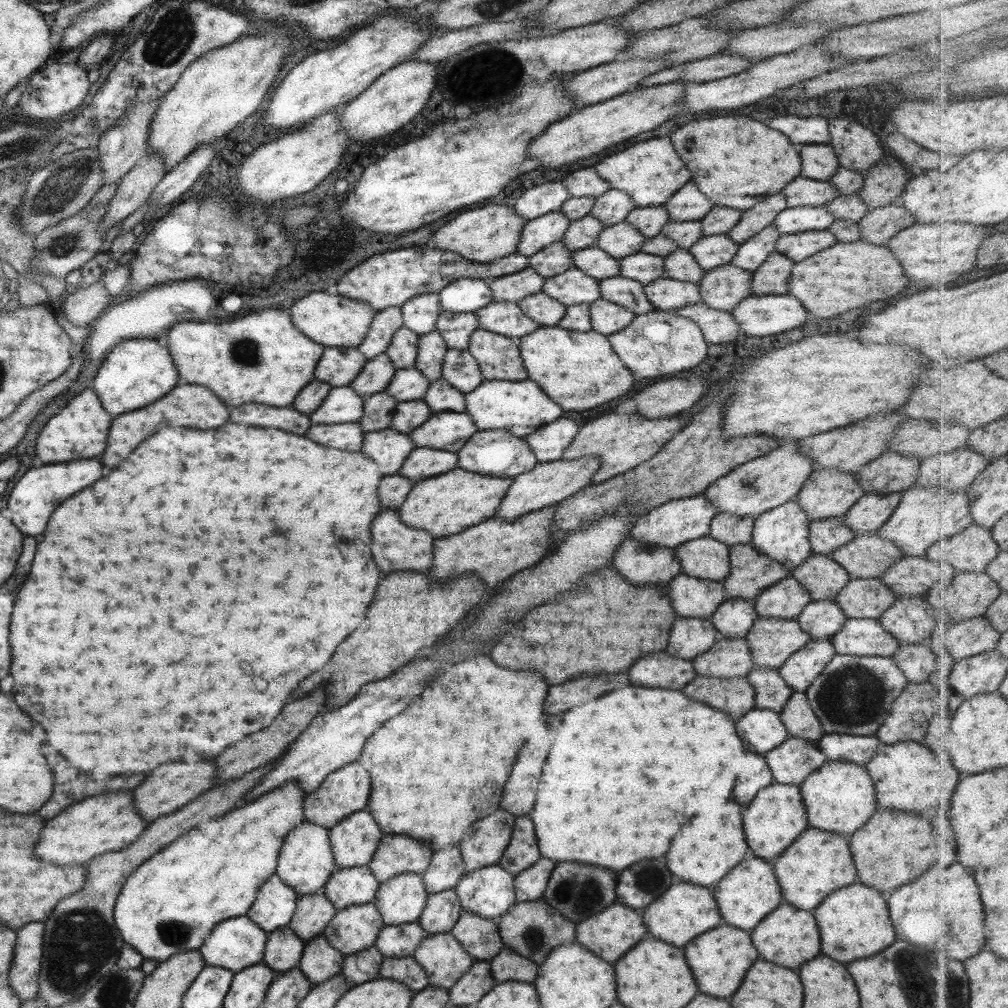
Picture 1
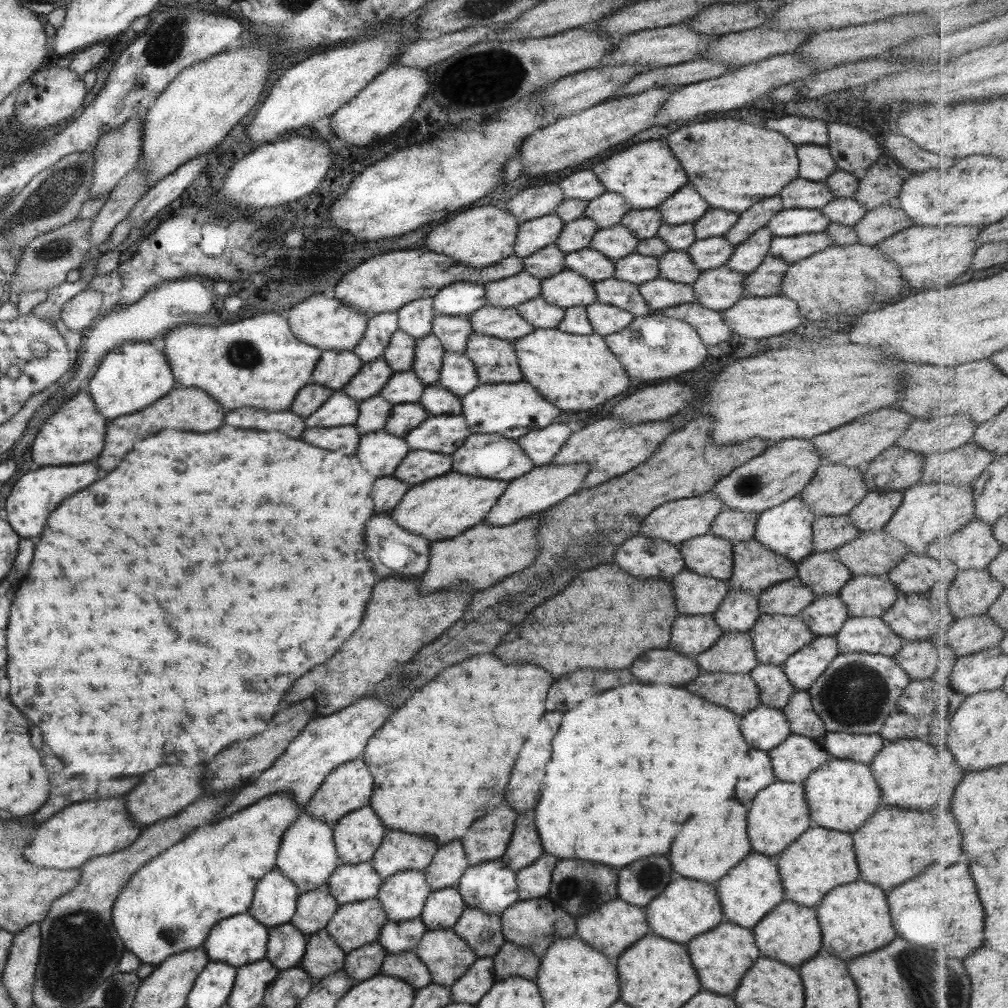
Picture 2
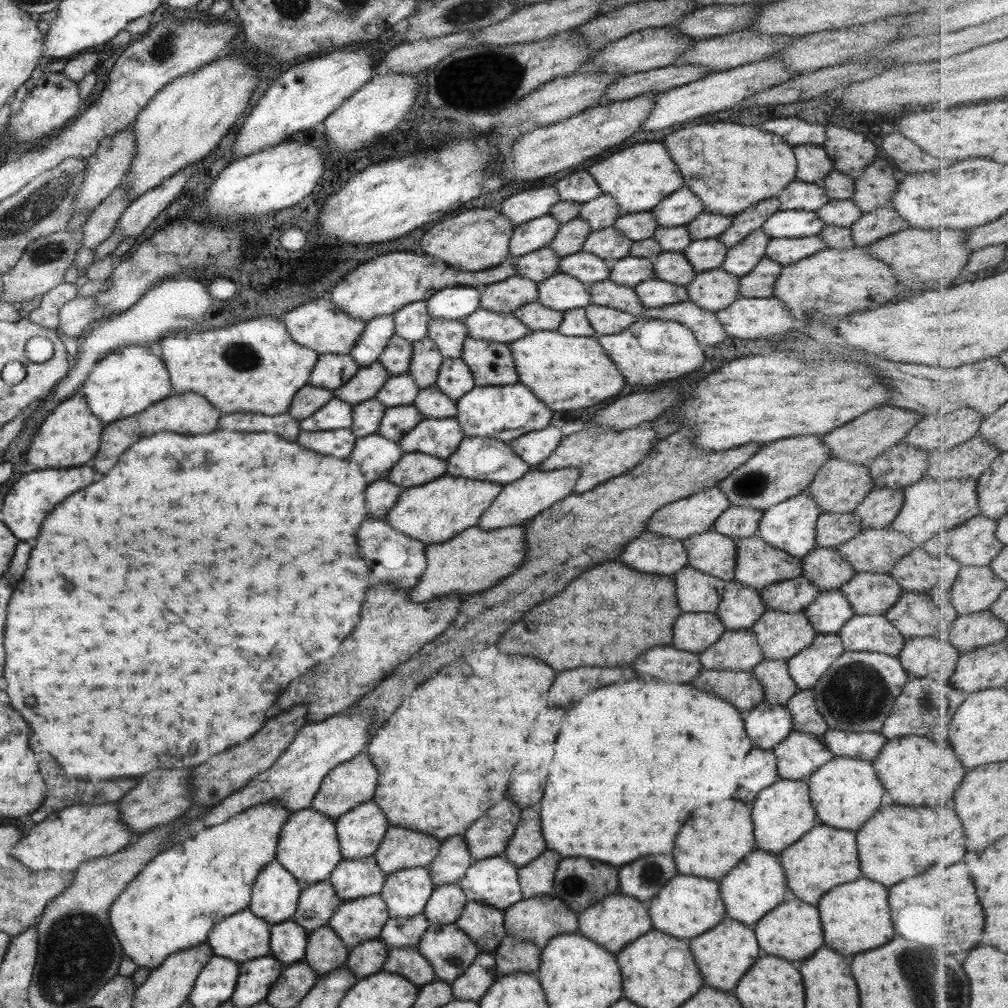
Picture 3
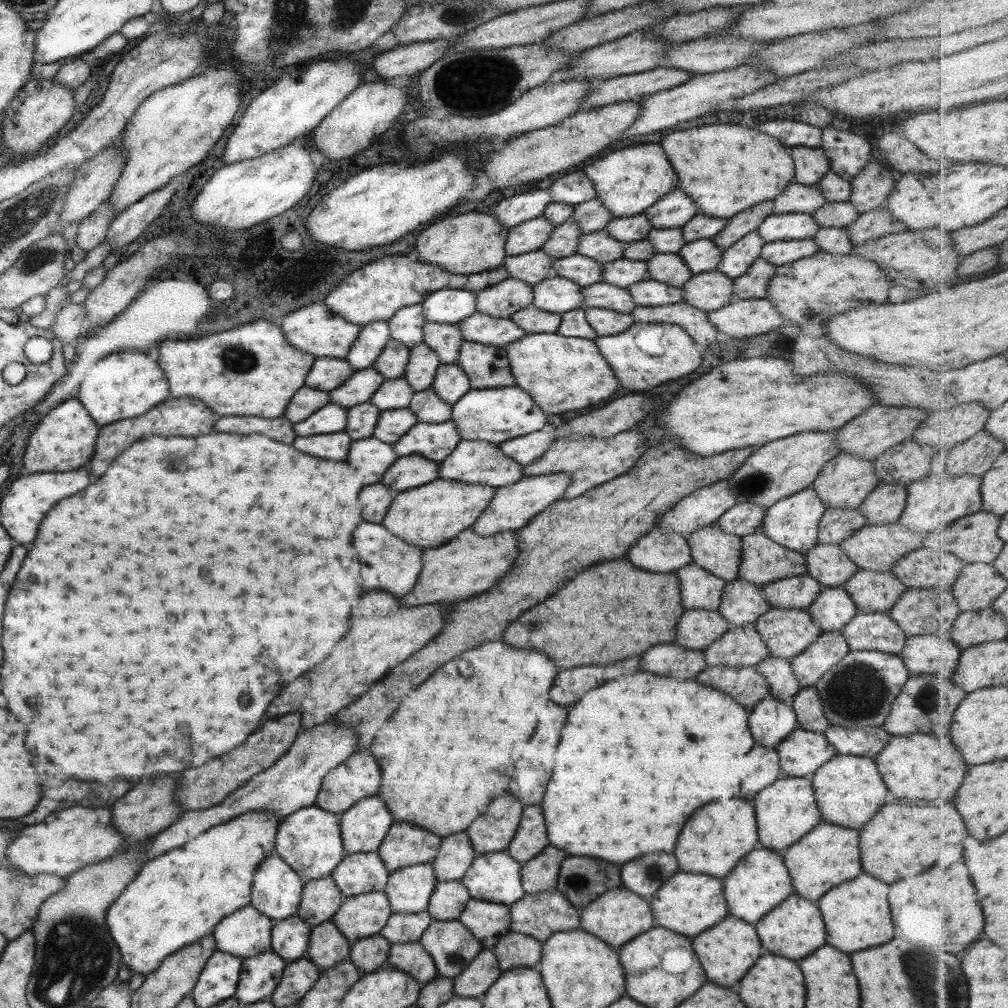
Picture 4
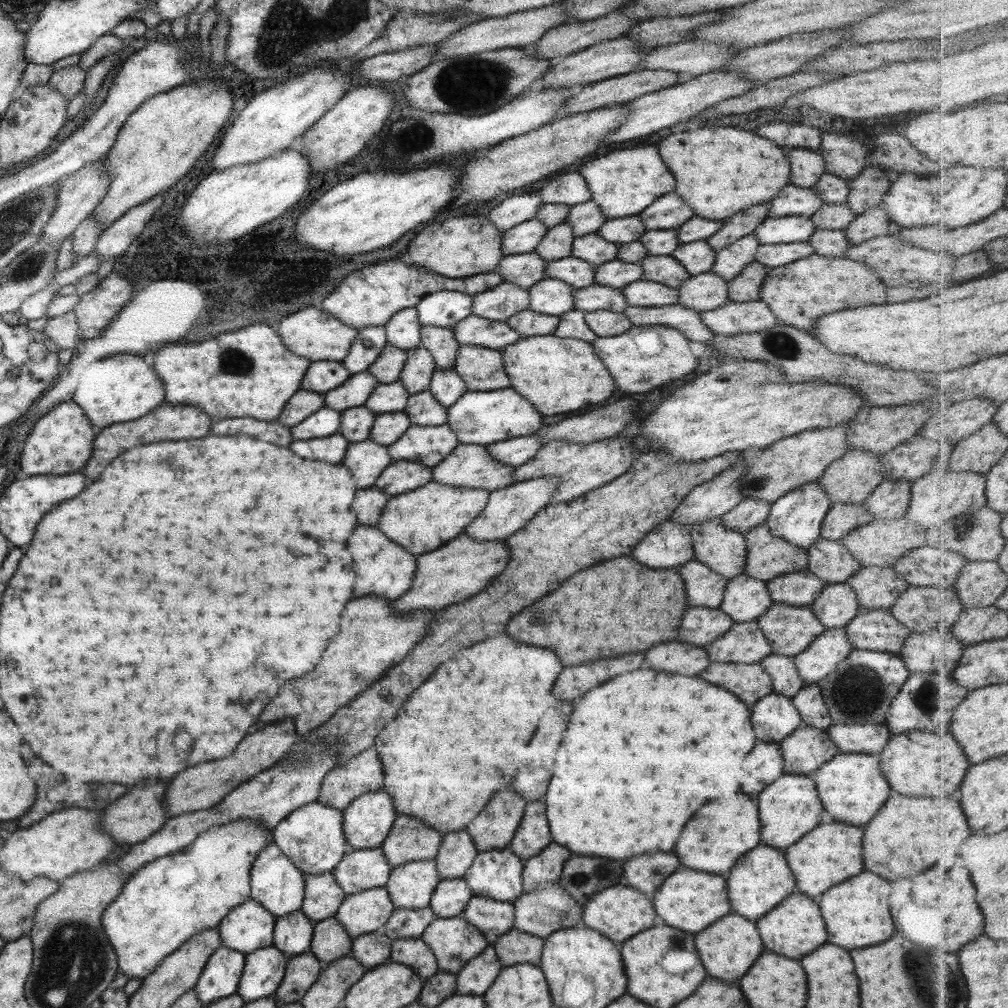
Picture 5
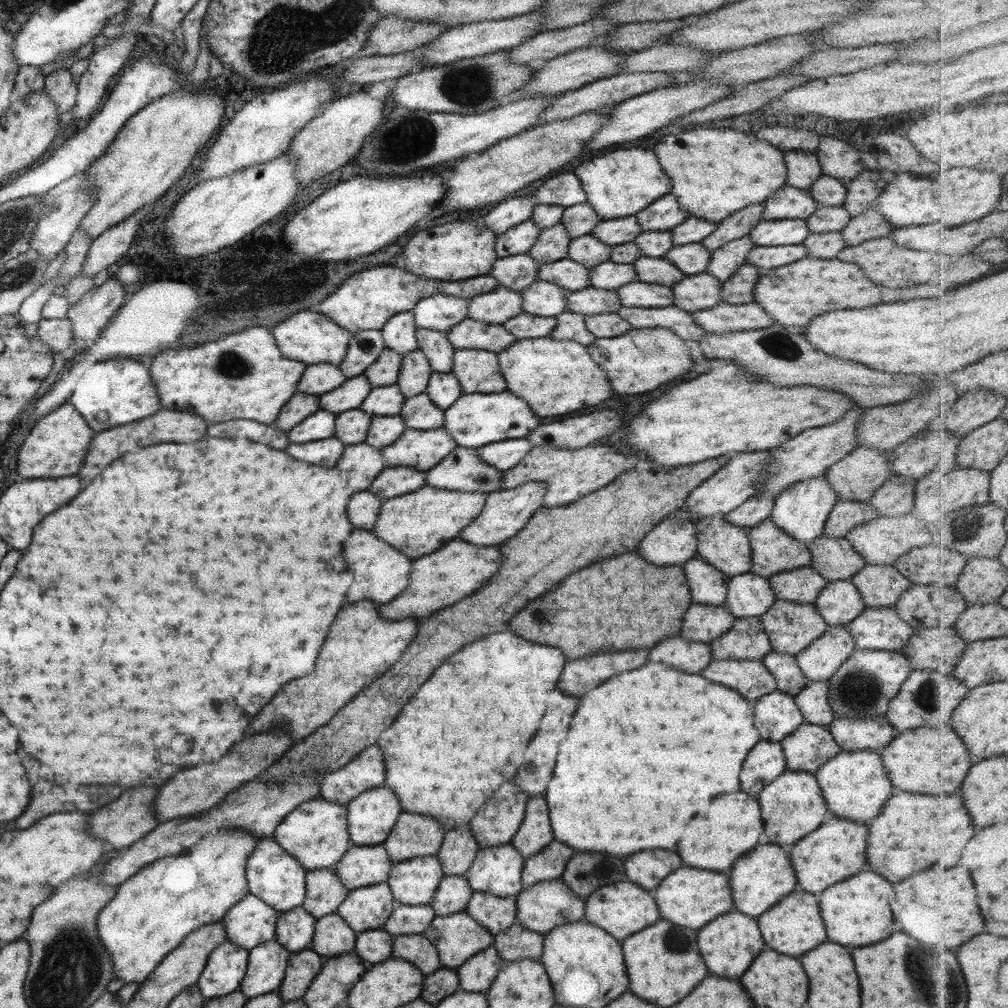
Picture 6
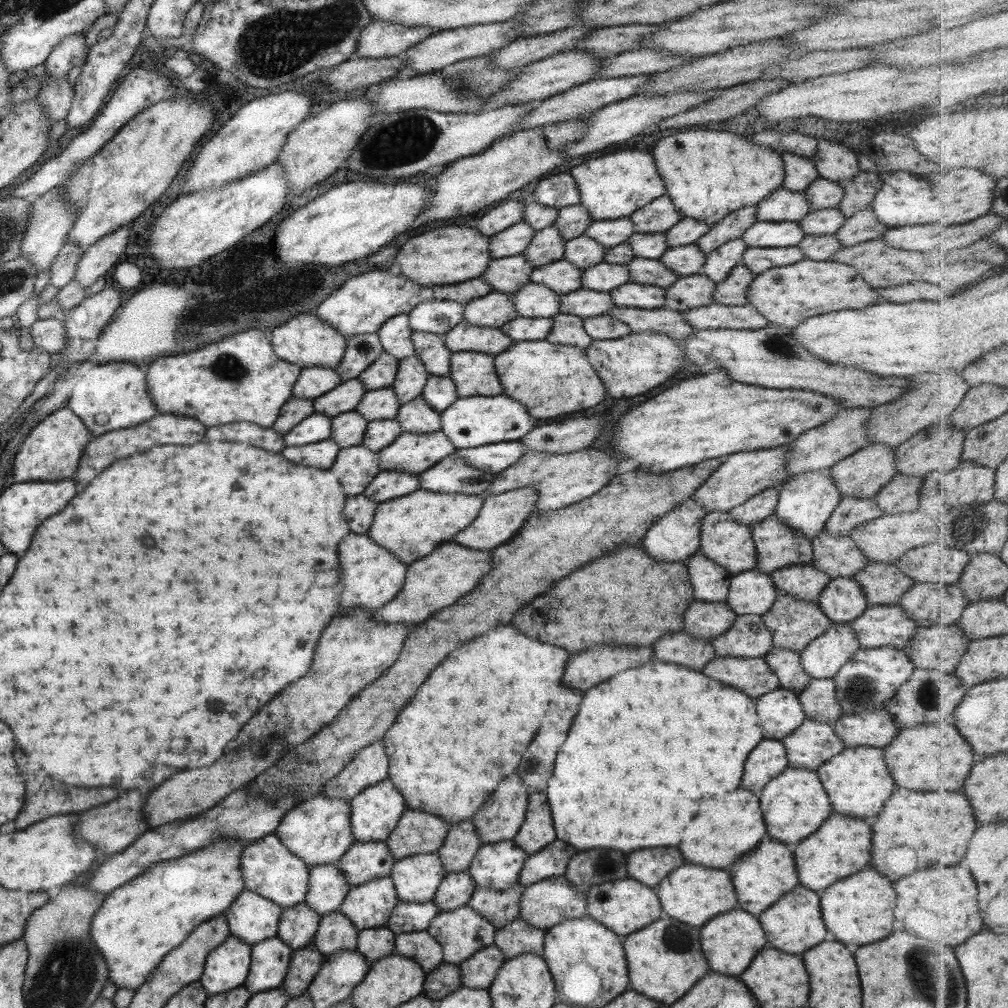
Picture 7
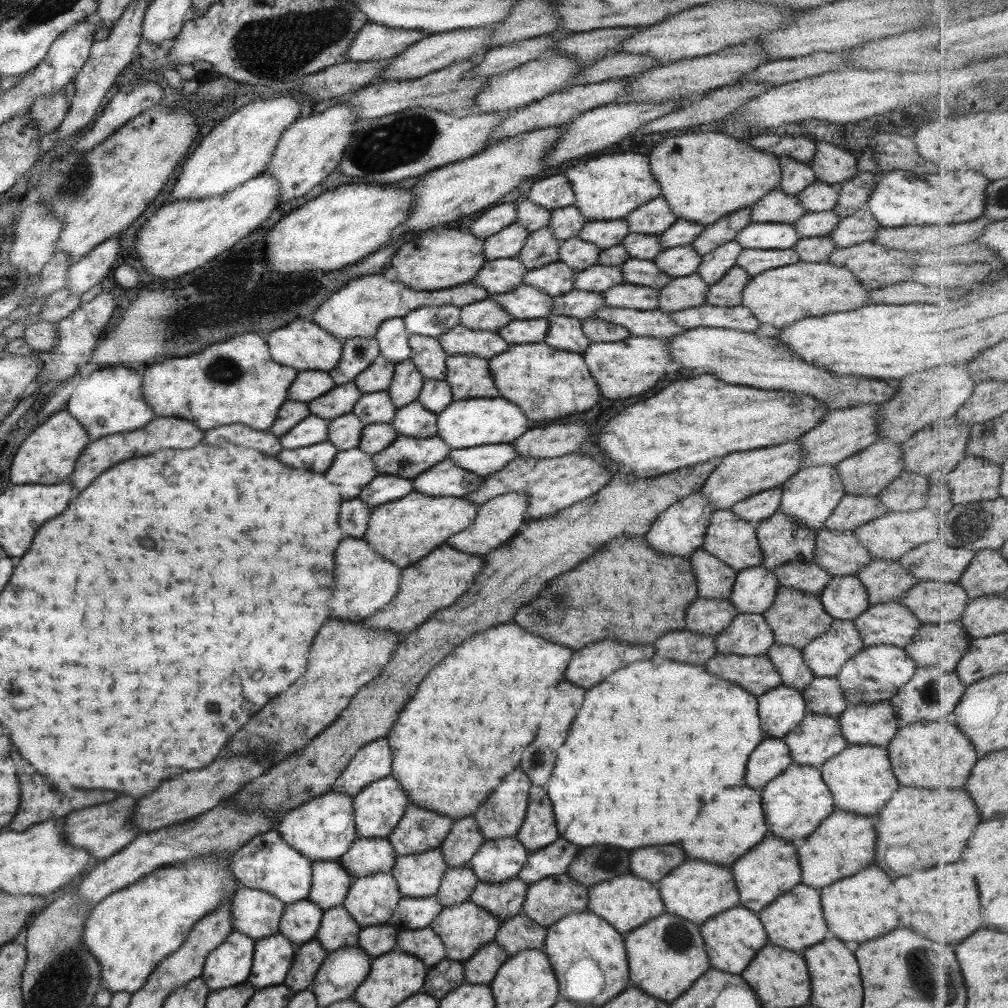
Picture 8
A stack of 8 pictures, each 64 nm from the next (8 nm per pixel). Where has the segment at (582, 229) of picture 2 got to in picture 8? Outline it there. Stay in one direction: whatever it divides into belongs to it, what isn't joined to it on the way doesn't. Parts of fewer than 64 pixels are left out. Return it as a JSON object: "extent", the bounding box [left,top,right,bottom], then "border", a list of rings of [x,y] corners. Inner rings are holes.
{"extent":[517,227,559,270],"border":[[[543,227],[527,235],[517,257],[527,270],[539,268],[558,260],[559,243],[552,231]]]}

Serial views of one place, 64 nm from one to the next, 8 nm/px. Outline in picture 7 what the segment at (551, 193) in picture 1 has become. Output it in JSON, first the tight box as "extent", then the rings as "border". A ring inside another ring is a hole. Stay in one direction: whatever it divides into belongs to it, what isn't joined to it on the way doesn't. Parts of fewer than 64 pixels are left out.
{"extent":[474,199,524,237],"border":[[[511,199],[503,201],[482,216],[474,227],[477,231],[488,237],[523,221],[524,201]]]}

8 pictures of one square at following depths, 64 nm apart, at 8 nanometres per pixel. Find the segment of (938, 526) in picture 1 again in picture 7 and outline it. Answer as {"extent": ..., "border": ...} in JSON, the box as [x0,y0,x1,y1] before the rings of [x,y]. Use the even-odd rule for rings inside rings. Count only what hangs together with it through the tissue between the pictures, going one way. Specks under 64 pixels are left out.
{"extent":[918,461,997,519],"border":[[[962,461],[951,472],[931,471],[922,478],[921,488],[918,490],[919,508],[927,515],[941,519],[948,515],[952,508],[971,503],[986,503],[995,499],[997,489],[997,472],[995,468],[989,468],[974,462]]]}

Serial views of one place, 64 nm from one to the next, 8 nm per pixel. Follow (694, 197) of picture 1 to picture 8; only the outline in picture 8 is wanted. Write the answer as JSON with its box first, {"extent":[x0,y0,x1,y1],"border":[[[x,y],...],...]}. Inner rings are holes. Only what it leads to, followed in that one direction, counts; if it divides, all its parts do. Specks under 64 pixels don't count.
{"extent":[624,198,678,235],"border":[[[655,198],[637,210],[632,210],[624,220],[630,233],[660,235],[678,219],[667,208],[667,202],[663,198]]]}

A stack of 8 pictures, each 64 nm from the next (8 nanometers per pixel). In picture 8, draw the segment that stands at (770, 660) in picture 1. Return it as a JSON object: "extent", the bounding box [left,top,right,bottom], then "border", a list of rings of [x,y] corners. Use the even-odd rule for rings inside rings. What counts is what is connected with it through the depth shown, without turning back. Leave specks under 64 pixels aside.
{"extent":[762,587,832,649],"border":[[[777,587],[774,601],[762,612],[765,624],[774,636],[774,643],[802,649],[811,639],[827,632],[832,623],[831,617],[822,609],[817,595],[805,594],[794,588]]]}

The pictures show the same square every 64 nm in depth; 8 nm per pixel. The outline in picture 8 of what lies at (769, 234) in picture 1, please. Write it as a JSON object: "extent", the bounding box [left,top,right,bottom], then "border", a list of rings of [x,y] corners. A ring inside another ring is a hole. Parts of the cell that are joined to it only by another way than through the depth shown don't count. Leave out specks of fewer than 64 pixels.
{"extent":[695,240,742,286],"border":[[[735,240],[711,249],[711,252],[700,256],[700,263],[695,273],[705,284],[709,286],[715,284],[735,265],[742,249],[742,246]]]}

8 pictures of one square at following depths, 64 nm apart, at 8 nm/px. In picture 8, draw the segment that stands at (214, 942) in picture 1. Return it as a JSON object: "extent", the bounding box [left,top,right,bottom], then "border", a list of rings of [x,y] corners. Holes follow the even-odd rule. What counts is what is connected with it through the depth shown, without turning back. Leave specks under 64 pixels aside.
{"extent":[230,886,284,940],"border":[[[239,886],[230,898],[230,919],[233,931],[251,940],[271,936],[278,932],[278,922],[284,904],[274,896]]]}

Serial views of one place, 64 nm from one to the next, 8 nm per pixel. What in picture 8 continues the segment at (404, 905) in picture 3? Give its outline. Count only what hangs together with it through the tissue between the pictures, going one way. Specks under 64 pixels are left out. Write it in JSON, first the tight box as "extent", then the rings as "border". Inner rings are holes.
{"extent":[390,848,447,897],"border":[[[439,848],[398,856],[390,873],[401,897],[434,896],[447,870]]]}

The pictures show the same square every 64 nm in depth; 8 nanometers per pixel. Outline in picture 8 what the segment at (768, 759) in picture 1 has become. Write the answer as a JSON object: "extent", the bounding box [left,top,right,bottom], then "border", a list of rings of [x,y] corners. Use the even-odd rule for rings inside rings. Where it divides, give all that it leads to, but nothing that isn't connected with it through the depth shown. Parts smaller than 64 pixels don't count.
{"extent":[782,712,848,769],"border":[[[808,712],[782,741],[789,749],[792,762],[816,769],[848,746],[839,732],[837,720]]]}

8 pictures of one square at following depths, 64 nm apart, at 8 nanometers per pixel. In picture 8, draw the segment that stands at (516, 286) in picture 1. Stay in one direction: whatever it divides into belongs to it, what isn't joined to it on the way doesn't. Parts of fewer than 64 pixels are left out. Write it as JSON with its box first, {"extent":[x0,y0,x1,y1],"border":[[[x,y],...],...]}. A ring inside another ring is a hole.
{"extent":[459,296,512,332],"border":[[[489,296],[463,305],[459,310],[459,325],[471,330],[496,332],[512,319],[512,316]]]}

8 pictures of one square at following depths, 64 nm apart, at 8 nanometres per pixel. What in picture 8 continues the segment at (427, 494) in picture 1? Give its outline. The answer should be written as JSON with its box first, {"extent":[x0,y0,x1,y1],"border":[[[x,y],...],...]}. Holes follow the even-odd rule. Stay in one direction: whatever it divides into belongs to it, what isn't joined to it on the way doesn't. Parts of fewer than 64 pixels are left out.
{"extent":[363,491,478,570],"border":[[[411,491],[402,499],[372,508],[363,539],[372,548],[371,552],[403,570],[421,560],[429,551],[445,544],[451,535],[467,528],[477,511],[478,506],[463,497],[427,496]]]}

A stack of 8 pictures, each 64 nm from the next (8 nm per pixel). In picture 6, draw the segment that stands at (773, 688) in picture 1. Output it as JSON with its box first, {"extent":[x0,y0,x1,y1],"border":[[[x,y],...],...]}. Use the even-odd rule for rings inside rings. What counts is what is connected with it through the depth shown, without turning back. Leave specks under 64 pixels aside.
{"extent":[760,651,809,697],"border":[[[770,651],[760,661],[773,676],[779,692],[794,697],[809,682],[797,668],[794,655]]]}

